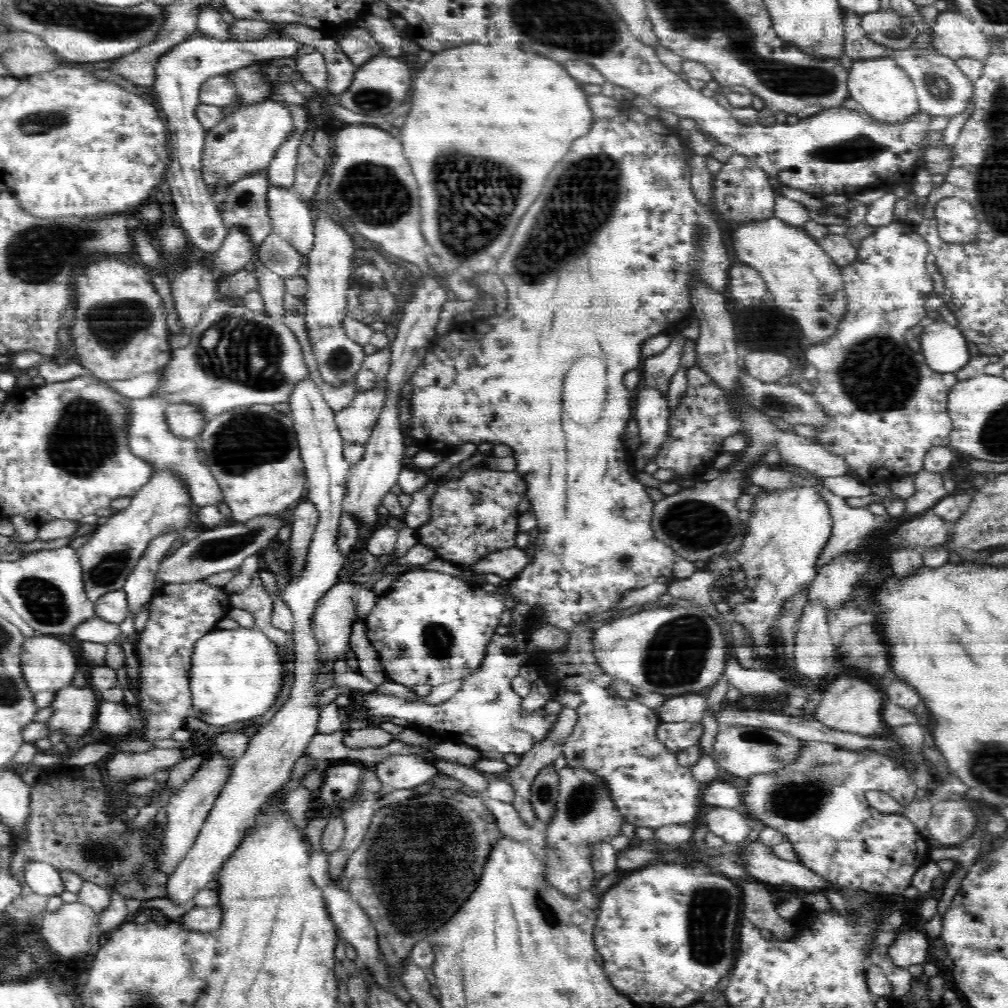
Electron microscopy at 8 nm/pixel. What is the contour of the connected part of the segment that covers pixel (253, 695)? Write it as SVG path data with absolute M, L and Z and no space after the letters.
M254 628L210 631L196 644L191 672L191 714L220 726L257 720L276 702L285 686L286 653L283 646Z

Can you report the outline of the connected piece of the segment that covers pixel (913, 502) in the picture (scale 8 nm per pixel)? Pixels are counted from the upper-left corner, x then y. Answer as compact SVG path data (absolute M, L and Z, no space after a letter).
M918 472L914 474L914 492L901 500L902 513L908 516L924 513L932 508L936 502L944 498L948 493L943 486L943 479L939 474L926 474Z

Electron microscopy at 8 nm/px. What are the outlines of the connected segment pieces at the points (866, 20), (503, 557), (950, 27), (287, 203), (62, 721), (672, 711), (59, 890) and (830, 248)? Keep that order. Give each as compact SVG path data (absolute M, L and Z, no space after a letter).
M892 7L862 14L862 27L870 39L886 47L914 45L914 40L922 33L908 15L900 15Z
M517 546L506 548L498 552L491 552L478 560L462 564L452 562L453 566L458 566L462 570L468 570L475 574L496 573L506 580L512 581L527 566L526 553Z
M940 11L927 30L931 37L930 46L953 59L980 59L987 51L987 35L980 32L971 18L961 11Z
M270 188L269 217L272 232L281 236L299 256L302 266L309 266L308 256L312 252L313 210L304 205L291 190Z
M90 684L85 688L66 686L57 692L52 703L54 715L48 725L56 730L65 730L66 734L82 736L92 726L96 705L94 689Z
M690 692L668 698L659 707L658 718L668 723L702 724L703 712L710 706L710 696L704 693L706 692Z
M28 864L26 882L40 897L61 896L66 892L66 886L60 871L49 864Z
M826 230L822 236L812 237L812 239L840 270L851 267L858 258L858 249L845 233L832 234Z

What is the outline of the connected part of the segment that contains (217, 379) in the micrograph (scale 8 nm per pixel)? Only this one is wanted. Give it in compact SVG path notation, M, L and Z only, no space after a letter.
M212 299L200 313L189 330L190 343L172 350L170 362L162 374L166 382L157 389L164 389L170 402L192 401L207 410L209 420L229 410L252 404L282 404L291 400L300 384L311 380L311 368L304 357L304 347L296 331L286 322L272 318L265 310L252 310L239 300Z

